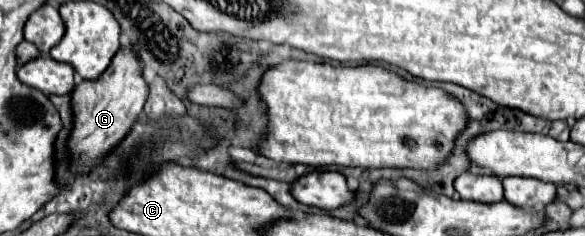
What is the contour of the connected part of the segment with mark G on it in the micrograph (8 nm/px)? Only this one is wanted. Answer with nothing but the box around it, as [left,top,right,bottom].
[67,50,147,174]

